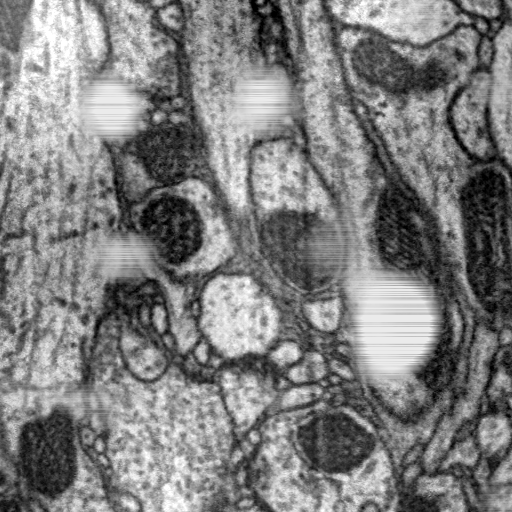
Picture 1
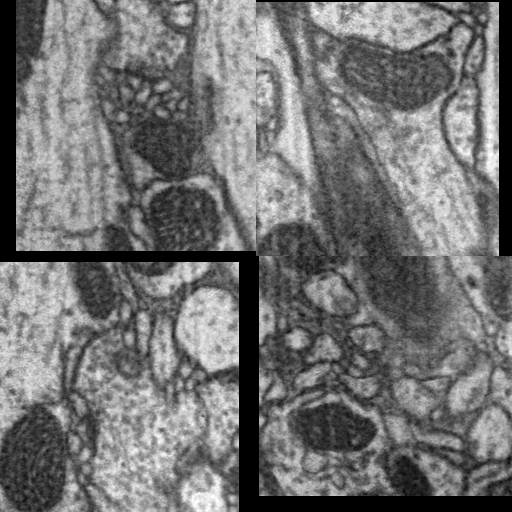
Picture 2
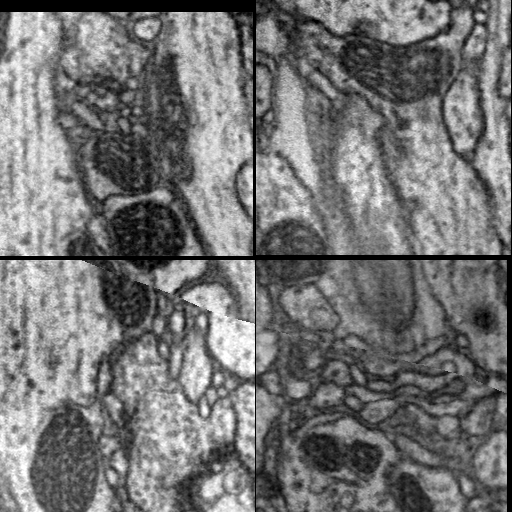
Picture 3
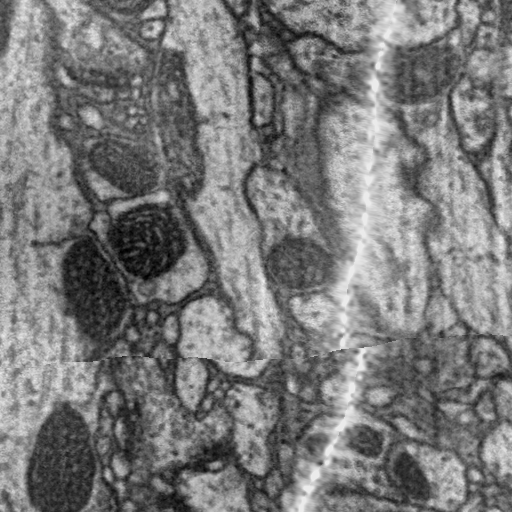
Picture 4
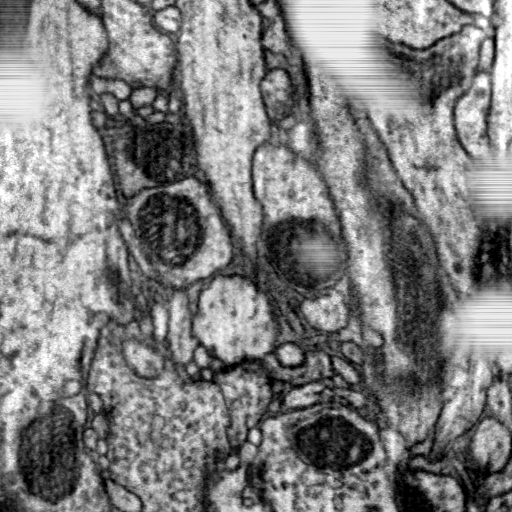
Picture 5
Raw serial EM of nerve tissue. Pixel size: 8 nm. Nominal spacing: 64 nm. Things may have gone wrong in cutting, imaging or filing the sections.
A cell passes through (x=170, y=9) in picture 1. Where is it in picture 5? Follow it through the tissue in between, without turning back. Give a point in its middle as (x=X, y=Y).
(x=169, y=20)

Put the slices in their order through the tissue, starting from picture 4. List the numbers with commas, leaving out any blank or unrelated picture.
4, 3, 2, 5, 1

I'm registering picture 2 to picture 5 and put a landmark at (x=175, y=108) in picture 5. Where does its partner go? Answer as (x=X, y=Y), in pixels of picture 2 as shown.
(x=191, y=102)

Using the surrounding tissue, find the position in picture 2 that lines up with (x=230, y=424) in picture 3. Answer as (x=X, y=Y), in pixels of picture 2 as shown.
(x=198, y=422)

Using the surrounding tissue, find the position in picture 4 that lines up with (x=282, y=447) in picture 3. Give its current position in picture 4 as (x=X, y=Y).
(x=283, y=446)

